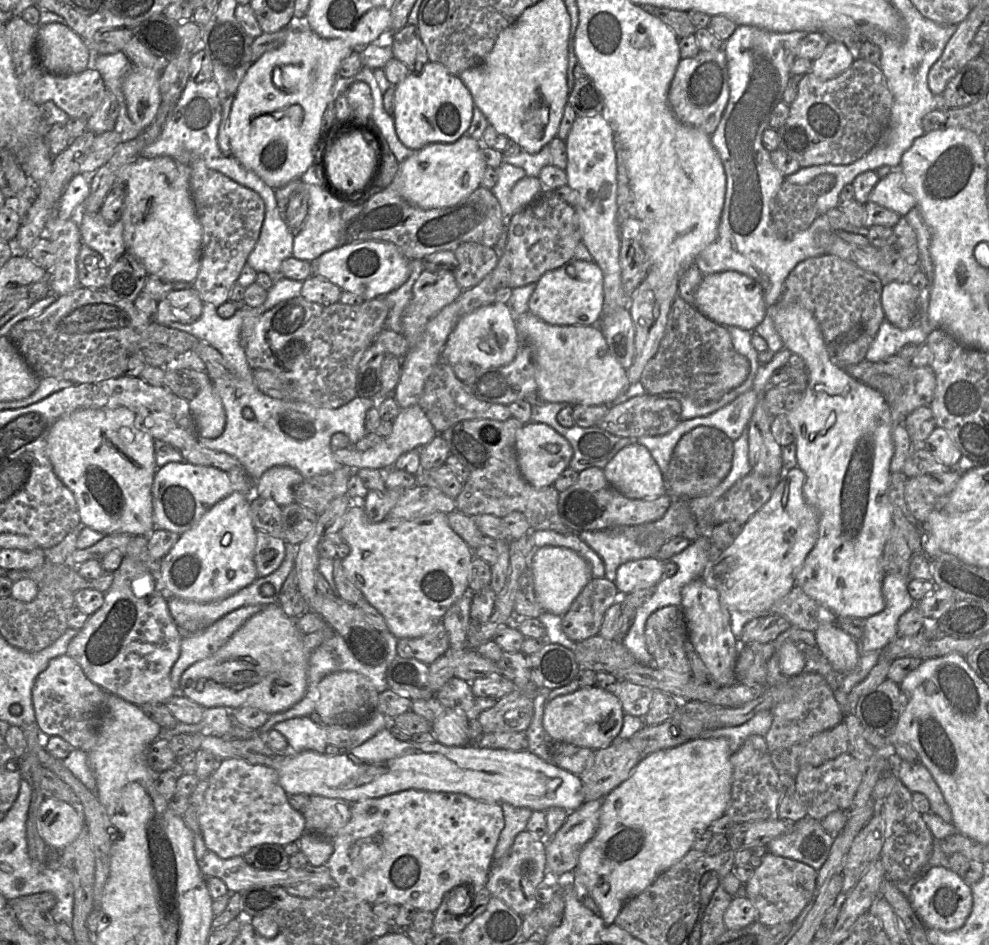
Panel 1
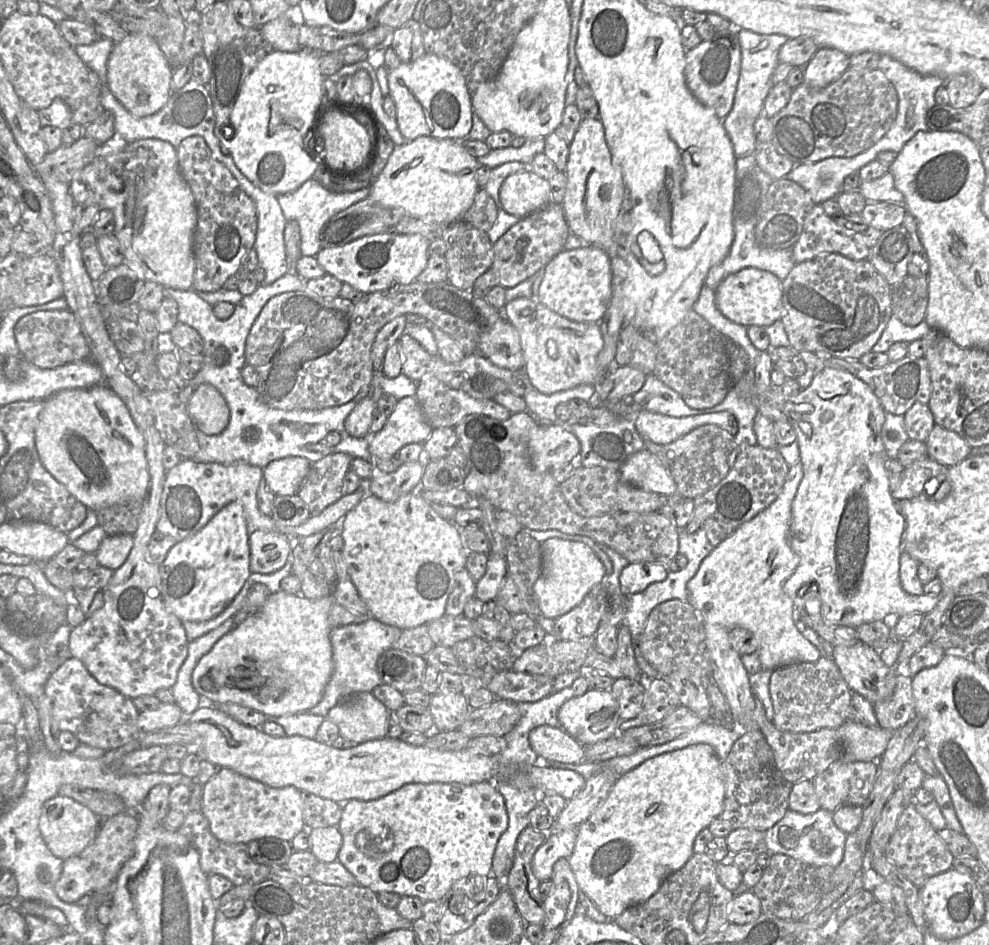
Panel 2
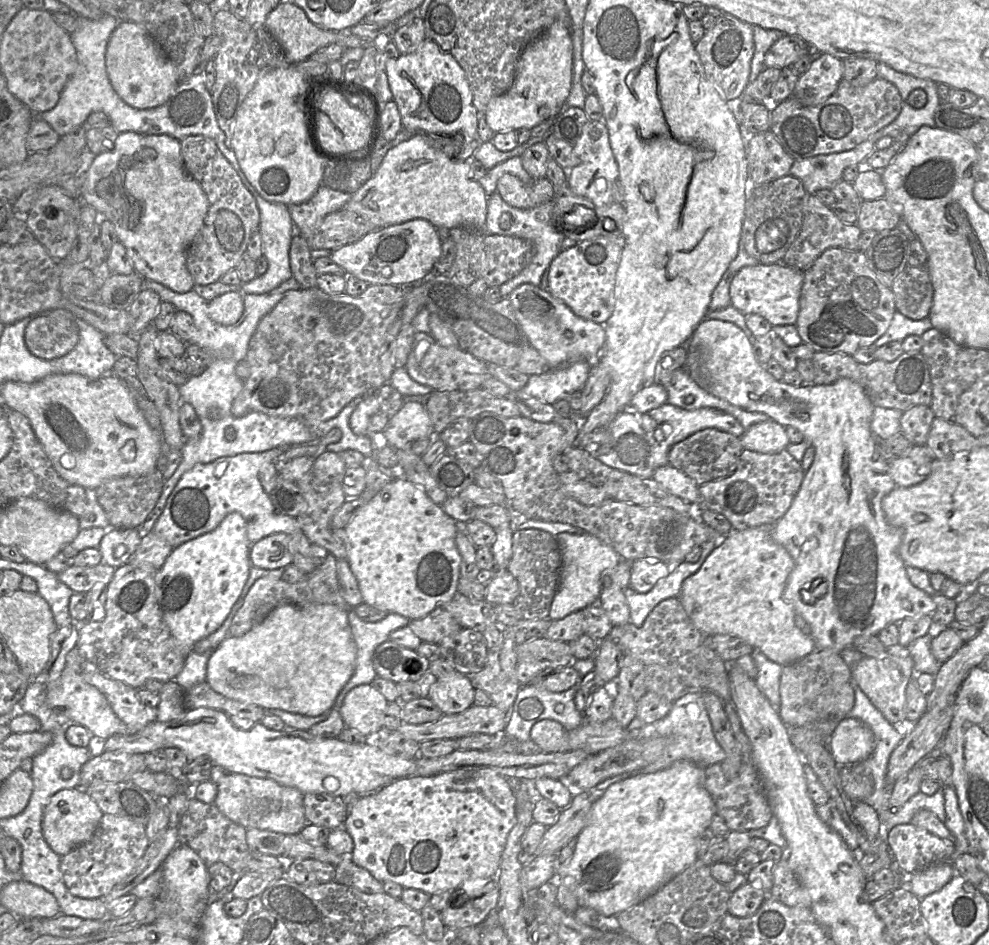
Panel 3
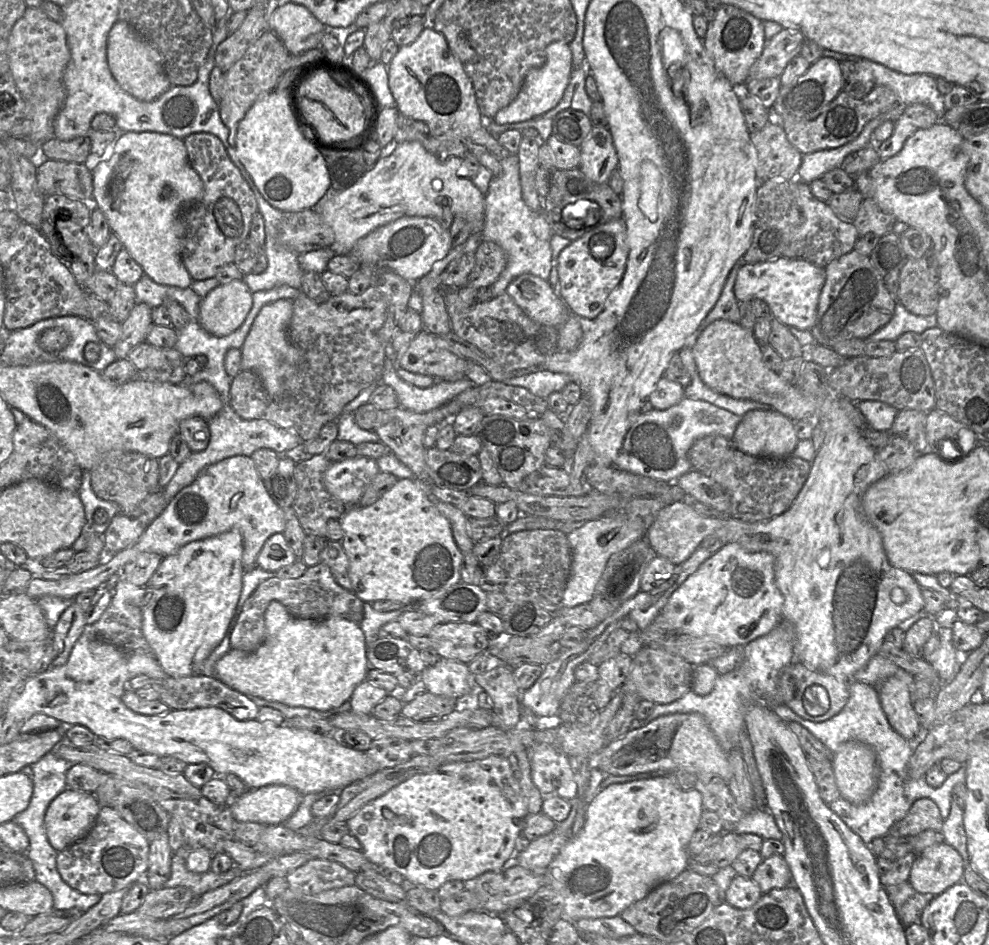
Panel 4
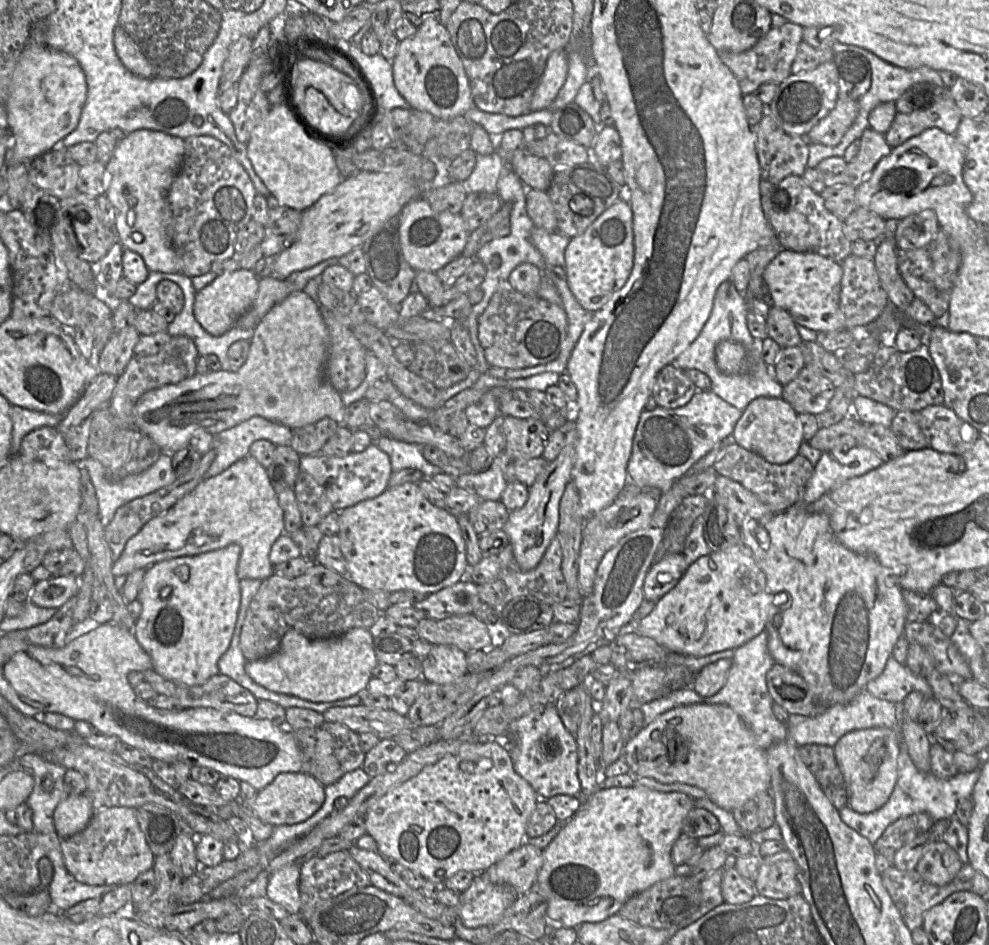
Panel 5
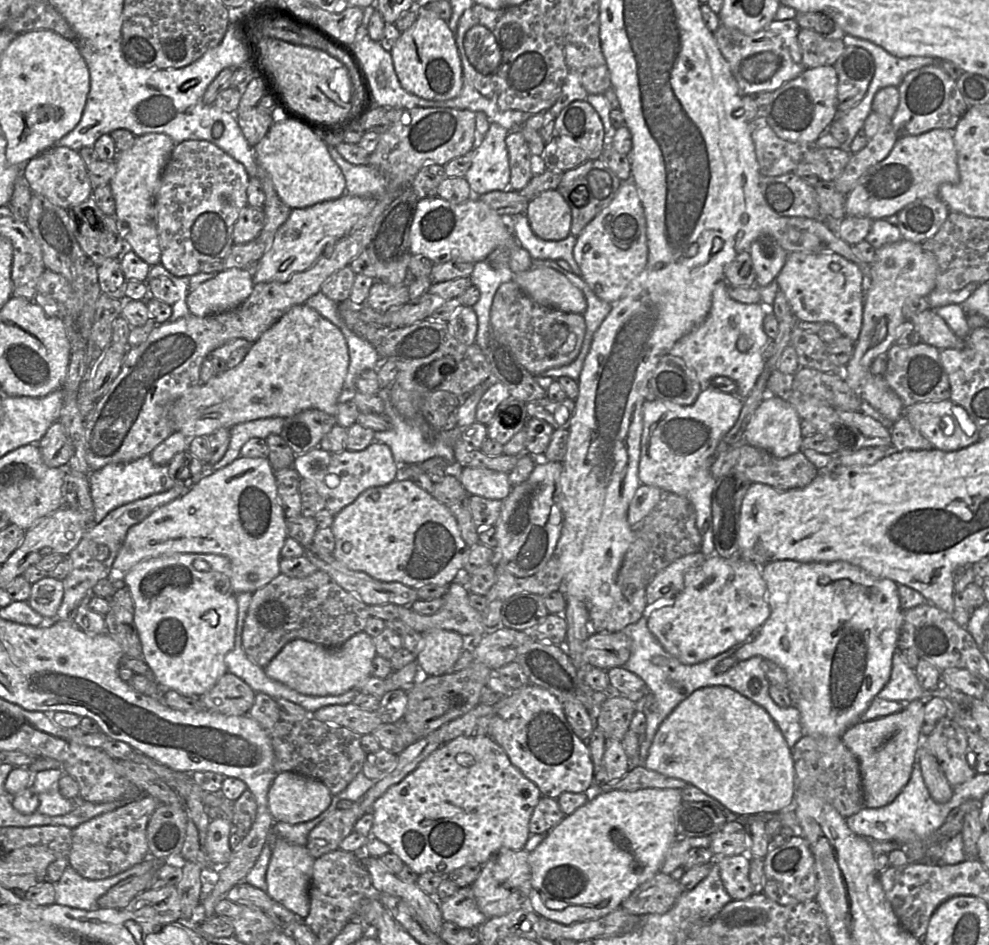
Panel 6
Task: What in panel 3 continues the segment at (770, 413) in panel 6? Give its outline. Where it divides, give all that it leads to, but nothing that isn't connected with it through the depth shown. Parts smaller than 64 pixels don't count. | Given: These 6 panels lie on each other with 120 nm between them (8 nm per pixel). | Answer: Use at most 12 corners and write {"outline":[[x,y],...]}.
{"outline":[[772,419],[752,425],[740,440],[764,454],[785,450],[786,427]]}

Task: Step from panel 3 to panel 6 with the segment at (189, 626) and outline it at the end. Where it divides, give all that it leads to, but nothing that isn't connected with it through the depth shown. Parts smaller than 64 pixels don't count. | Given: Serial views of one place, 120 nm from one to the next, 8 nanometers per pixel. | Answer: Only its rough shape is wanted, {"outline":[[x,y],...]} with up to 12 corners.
{"outline":[[227,557],[123,574],[142,658],[198,697],[227,673],[238,616]]}

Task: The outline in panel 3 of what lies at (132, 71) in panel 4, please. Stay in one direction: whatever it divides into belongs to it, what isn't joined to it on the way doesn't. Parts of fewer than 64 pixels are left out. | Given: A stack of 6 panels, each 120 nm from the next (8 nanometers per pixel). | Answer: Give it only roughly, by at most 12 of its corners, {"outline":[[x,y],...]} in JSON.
{"outline":[[117,23],[106,71],[137,109],[179,85],[165,51],[140,24]]}

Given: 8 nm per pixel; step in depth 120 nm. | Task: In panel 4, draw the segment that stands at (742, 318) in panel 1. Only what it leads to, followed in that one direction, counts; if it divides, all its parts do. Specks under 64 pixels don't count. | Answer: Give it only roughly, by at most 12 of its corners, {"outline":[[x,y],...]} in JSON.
{"outline":[[784,256],[740,266],[739,303],[761,299],[810,330],[825,270]]}

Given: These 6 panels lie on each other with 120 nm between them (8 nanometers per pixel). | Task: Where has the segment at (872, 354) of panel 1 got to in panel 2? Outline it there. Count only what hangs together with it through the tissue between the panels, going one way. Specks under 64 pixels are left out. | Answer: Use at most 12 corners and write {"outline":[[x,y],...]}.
{"outline":[[892,314],[871,351],[887,352],[896,342],[923,339],[931,327],[925,320],[908,326]]}

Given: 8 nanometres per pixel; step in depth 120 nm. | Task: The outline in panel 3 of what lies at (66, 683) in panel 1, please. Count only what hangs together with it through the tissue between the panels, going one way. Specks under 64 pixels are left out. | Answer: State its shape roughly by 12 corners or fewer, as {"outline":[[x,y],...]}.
{"outline":[[87,661],[83,679],[106,697],[137,734],[156,720],[157,707],[140,702],[135,688],[106,676]]}

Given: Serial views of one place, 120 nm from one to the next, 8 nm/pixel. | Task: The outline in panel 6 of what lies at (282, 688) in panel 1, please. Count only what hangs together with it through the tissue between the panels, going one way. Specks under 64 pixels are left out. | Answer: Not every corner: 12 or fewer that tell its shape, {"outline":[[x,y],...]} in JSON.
{"outline":[[365,631],[338,647],[288,642],[266,675],[306,695],[361,685],[377,655]]}

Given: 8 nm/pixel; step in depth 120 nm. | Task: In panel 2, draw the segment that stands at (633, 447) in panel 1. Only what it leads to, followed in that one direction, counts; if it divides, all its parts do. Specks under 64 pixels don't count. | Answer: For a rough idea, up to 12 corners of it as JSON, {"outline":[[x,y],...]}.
{"outline":[[648,449],[618,470],[623,481],[648,492],[677,494],[659,458]]}

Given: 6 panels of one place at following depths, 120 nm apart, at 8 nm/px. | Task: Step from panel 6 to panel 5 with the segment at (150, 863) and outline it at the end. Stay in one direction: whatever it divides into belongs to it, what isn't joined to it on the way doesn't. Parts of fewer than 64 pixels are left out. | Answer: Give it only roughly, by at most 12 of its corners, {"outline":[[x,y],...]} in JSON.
{"outline":[[57,846],[49,851],[52,908],[64,912],[119,886],[89,885],[66,869]]}

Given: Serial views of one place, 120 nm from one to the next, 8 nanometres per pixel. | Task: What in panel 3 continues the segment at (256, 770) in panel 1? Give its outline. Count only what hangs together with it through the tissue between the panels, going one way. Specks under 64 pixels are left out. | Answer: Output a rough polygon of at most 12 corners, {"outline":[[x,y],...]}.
{"outline":[[229,773],[213,803],[245,828],[299,834],[304,794]]}

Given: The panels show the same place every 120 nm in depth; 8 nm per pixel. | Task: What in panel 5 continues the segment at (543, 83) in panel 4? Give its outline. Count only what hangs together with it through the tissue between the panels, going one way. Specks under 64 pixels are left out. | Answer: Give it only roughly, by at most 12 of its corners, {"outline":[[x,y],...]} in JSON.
{"outline":[[566,49],[553,51],[531,111],[548,109],[566,81]]}

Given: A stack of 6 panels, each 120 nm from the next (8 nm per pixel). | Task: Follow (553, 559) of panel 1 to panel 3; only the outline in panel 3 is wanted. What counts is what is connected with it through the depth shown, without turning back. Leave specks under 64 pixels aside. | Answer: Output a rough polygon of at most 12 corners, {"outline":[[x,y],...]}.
{"outline":[[587,532],[555,537],[563,567],[548,617],[598,603],[624,560]]}

